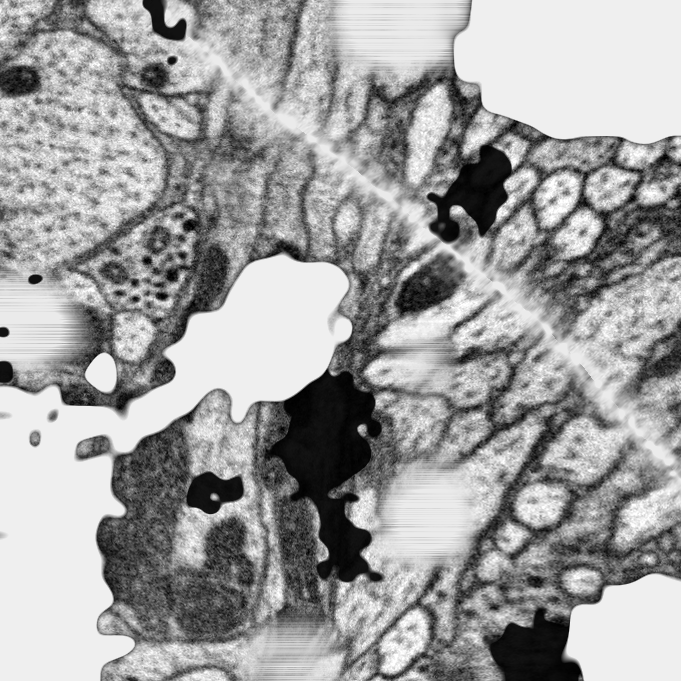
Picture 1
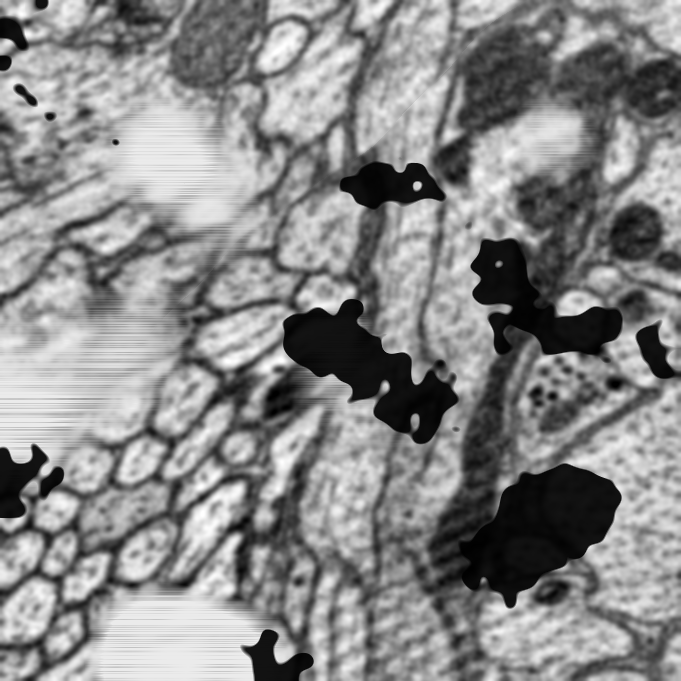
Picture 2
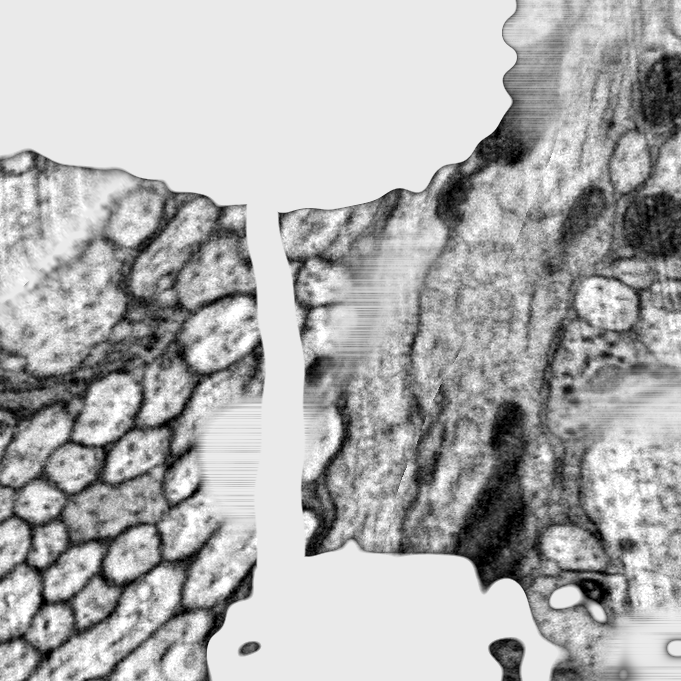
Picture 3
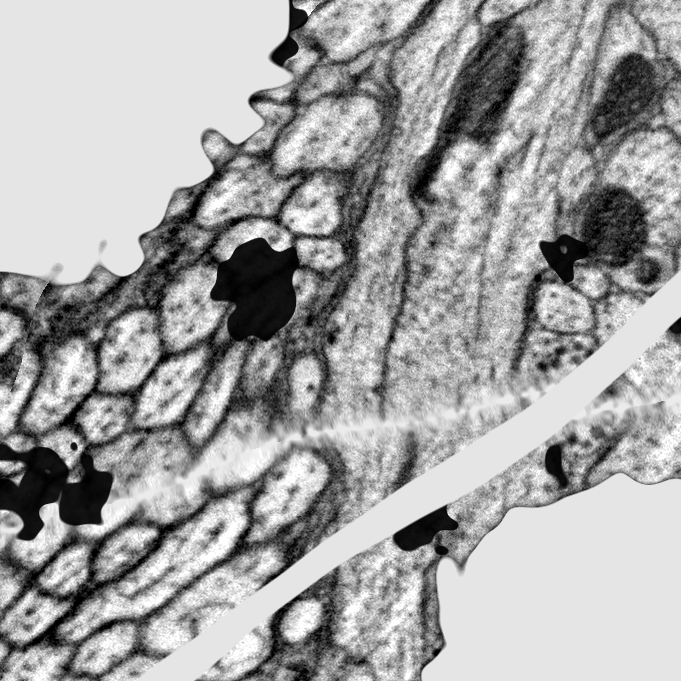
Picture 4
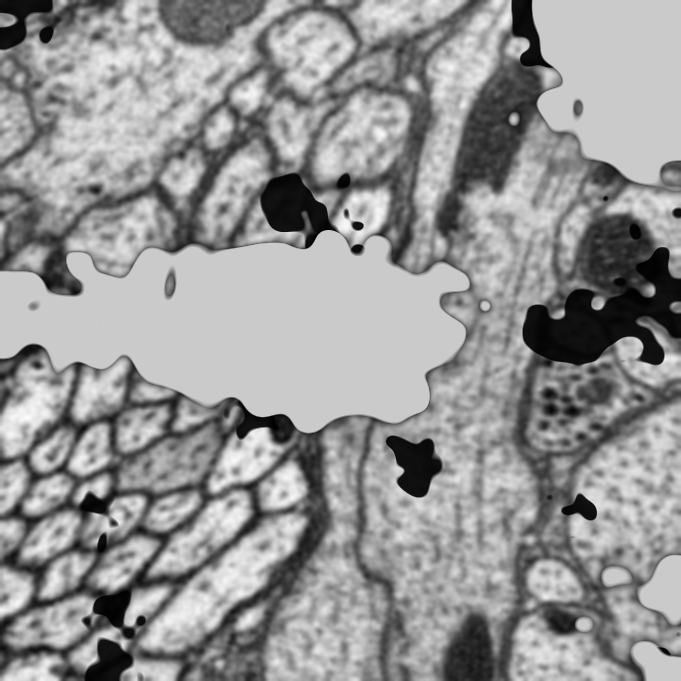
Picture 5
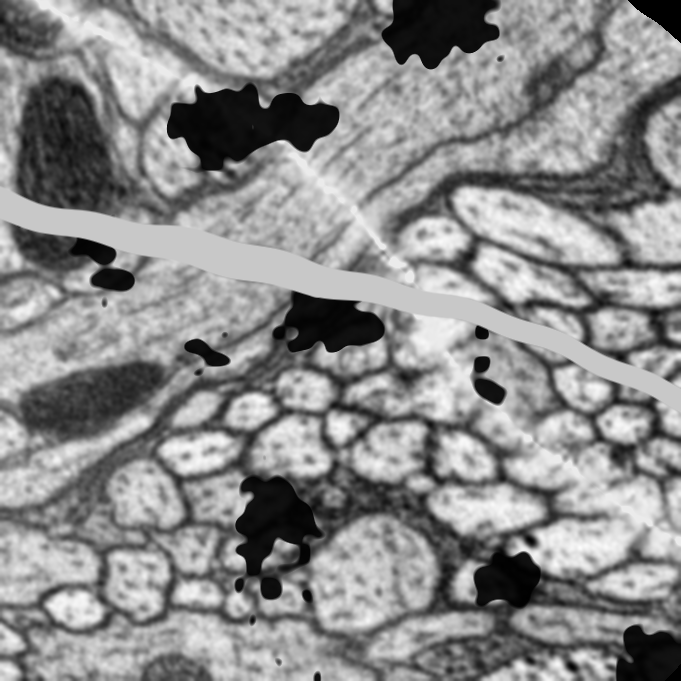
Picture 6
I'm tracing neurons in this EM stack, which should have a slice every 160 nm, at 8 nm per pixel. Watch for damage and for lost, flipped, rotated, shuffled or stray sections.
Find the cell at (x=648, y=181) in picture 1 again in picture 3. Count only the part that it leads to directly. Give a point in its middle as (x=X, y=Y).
(x=23, y=460)

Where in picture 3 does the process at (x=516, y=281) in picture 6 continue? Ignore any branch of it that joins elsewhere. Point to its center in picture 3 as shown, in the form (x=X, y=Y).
(x=145, y=605)

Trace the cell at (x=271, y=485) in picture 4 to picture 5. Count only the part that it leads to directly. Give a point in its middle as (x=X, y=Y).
(x=287, y=485)

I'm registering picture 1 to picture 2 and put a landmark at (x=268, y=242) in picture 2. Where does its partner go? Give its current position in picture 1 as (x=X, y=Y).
(x=436, y=440)

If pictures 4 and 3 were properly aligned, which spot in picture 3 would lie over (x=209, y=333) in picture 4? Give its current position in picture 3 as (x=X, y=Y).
(x=201, y=386)

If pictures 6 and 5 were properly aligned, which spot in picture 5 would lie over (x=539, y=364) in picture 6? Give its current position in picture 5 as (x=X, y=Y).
(x=176, y=479)

